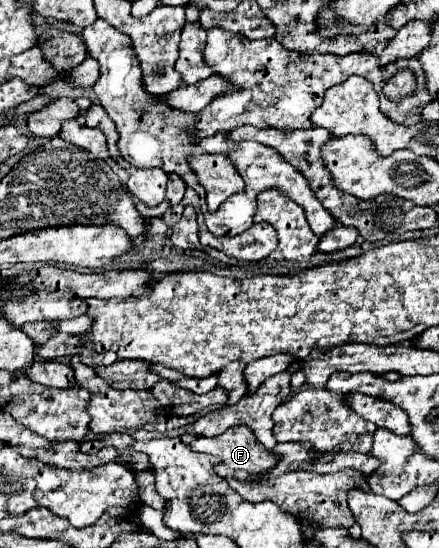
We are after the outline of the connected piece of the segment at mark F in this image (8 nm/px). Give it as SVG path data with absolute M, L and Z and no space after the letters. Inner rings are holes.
M234 425L218 437L196 437L190 443L190 449L218 457L220 461L214 465L214 471L220 477L238 477L238 481L256 481L258 473L268 471L278 461L278 457L274 457L272 451L268 451L260 441L256 441L254 433L244 425Z

